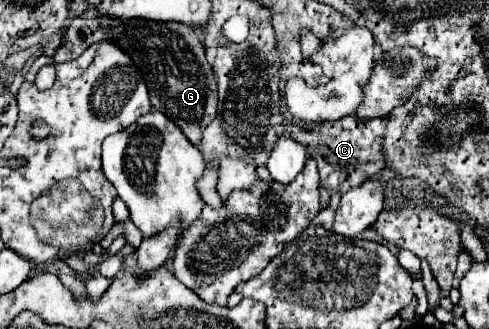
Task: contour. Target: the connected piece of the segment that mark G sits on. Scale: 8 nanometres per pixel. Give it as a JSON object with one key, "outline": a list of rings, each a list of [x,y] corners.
{"outline":[[[76,17],[70,21],[62,45],[56,49],[52,61],[64,63],[78,57],[88,45],[98,41],[114,41],[116,45],[124,47],[132,61],[144,75],[144,81],[150,91],[152,109],[166,113],[188,137],[192,145],[198,147],[202,141],[202,129],[216,117],[216,103],[218,103],[218,87],[216,77],[212,73],[210,63],[204,55],[204,45],[198,33],[182,23],[162,23],[162,21],[120,21],[112,17]]]}

